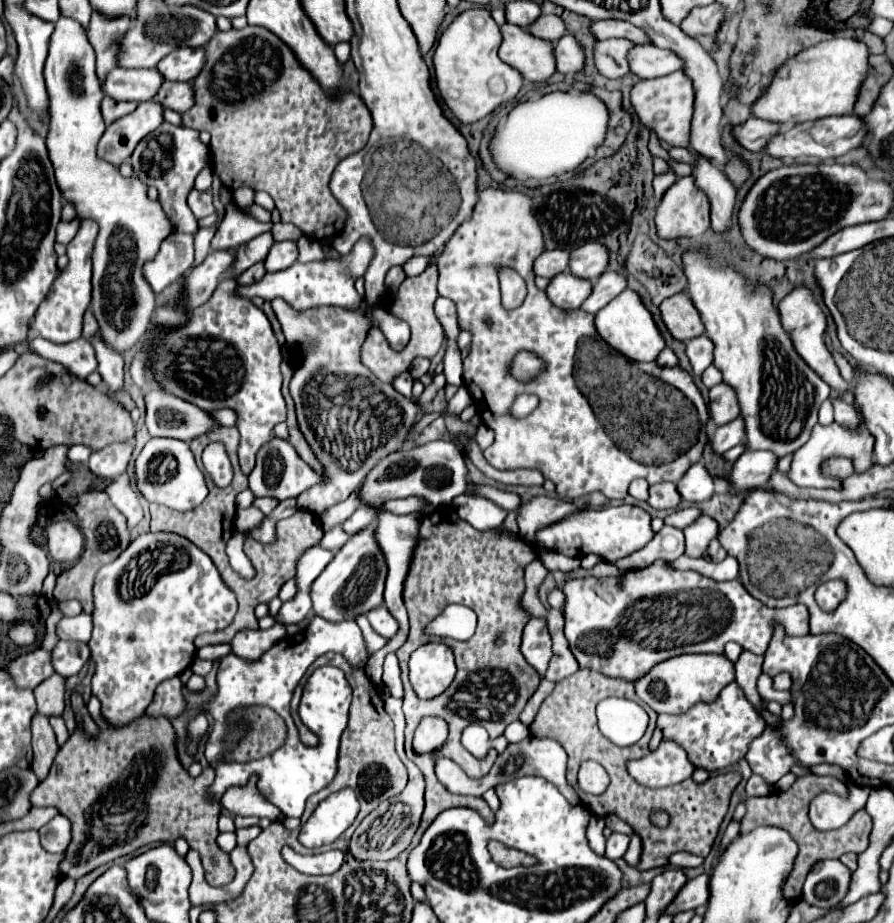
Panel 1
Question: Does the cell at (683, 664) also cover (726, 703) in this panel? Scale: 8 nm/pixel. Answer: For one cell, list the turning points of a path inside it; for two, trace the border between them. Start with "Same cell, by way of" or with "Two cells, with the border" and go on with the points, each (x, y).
Two cells, with the border (658, 714), (681, 715), (687, 713), (698, 703), (716, 701), (722, 689), (735, 682)

